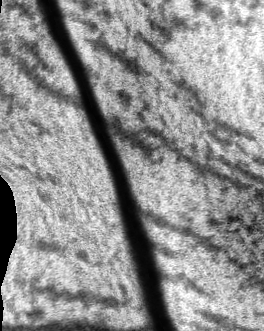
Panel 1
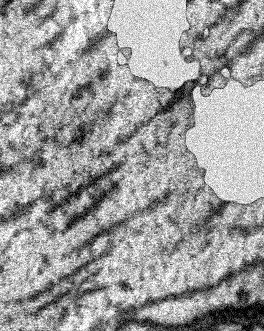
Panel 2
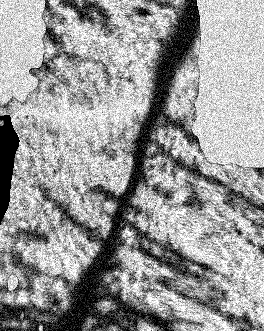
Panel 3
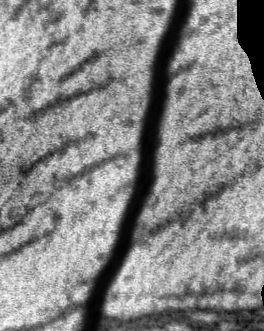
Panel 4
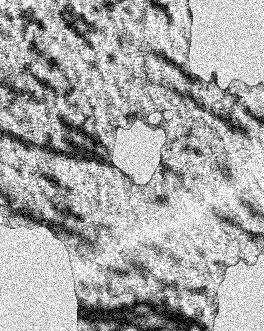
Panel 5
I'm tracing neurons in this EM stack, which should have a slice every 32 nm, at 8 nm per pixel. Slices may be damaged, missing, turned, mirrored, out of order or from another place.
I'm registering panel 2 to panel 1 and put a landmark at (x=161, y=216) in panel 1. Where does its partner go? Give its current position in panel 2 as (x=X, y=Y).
(x=67, y=192)

